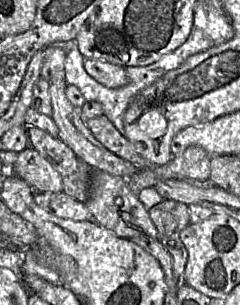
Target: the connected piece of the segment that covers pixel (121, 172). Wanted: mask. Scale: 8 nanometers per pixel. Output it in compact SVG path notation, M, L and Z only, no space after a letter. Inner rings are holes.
M64 81L54 82L49 86L51 95L52 115L51 118L58 127L58 138L69 146L78 159L88 164L92 169L107 172L114 176L129 178L140 171L129 161L126 161L108 149L106 149L90 132L85 125L85 119L82 119L81 109L74 107L65 95L65 87L68 84Z

